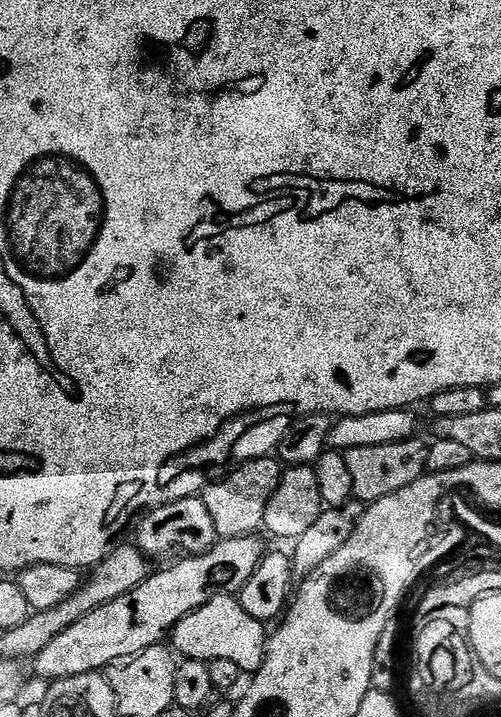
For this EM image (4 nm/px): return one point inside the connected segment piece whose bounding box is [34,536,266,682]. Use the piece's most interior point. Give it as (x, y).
(142, 617)

